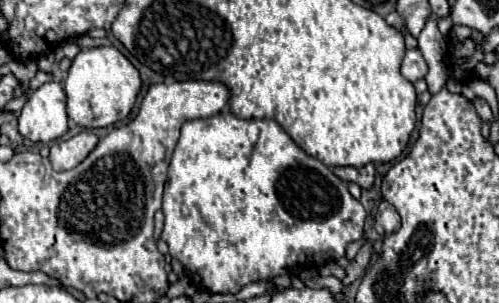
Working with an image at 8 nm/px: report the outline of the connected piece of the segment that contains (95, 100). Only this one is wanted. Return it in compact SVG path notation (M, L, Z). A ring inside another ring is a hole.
M99 46L81 50L73 58L63 90L67 94L67 114L71 120L81 128L105 128L131 112L141 90L141 78L135 66L115 46Z

